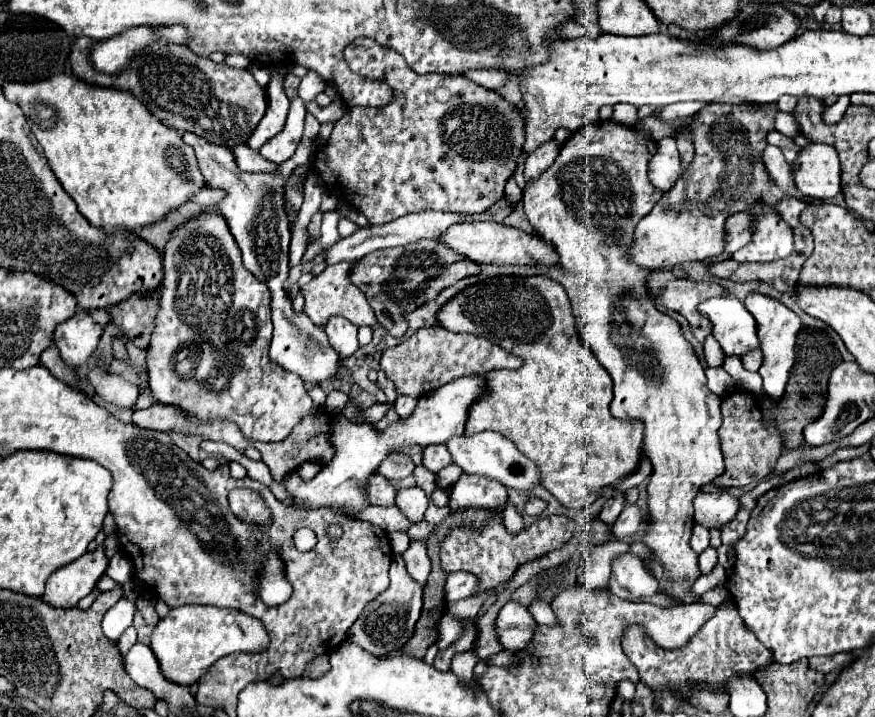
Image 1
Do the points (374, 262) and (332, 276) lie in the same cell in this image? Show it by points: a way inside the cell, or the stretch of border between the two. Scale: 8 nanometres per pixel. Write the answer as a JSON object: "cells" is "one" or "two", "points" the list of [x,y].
{"cells":"two","points":[[354,262],[354,267],[349,271],[349,281],[363,291],[378,323]]}

